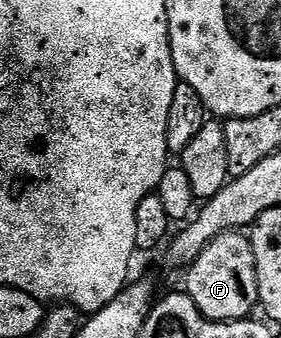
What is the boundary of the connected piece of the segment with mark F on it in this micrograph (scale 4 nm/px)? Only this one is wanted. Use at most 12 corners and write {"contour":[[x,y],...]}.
{"contour":[[221,233],[188,266],[184,292],[213,321],[258,305],[249,236]]}

